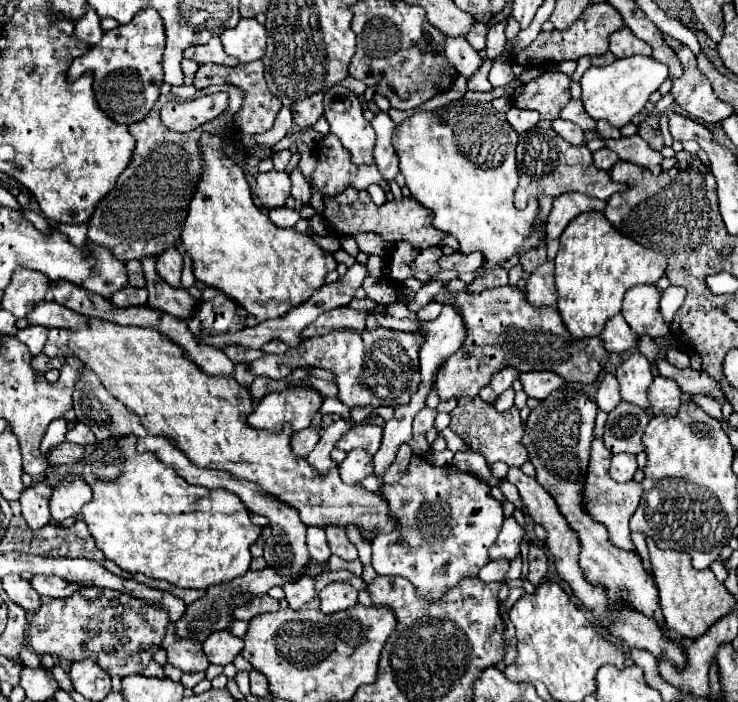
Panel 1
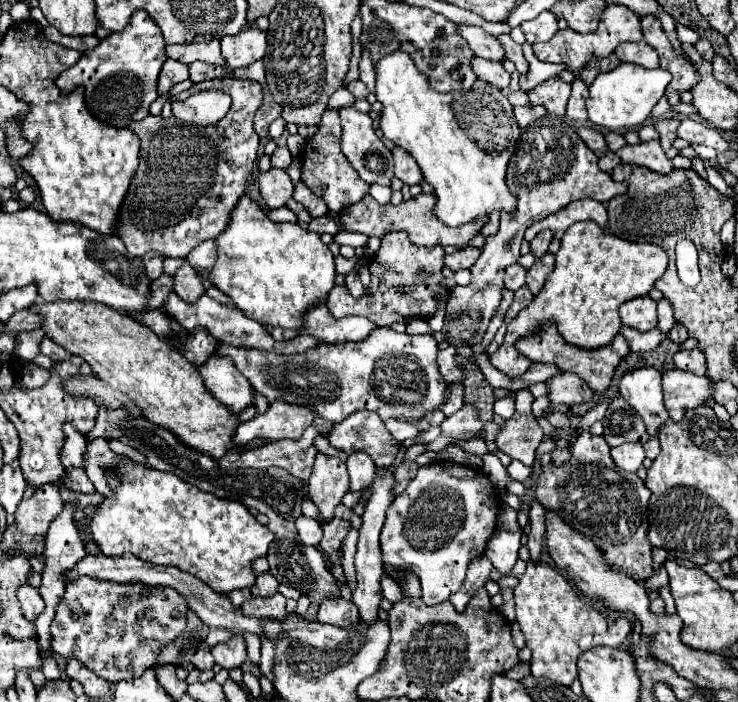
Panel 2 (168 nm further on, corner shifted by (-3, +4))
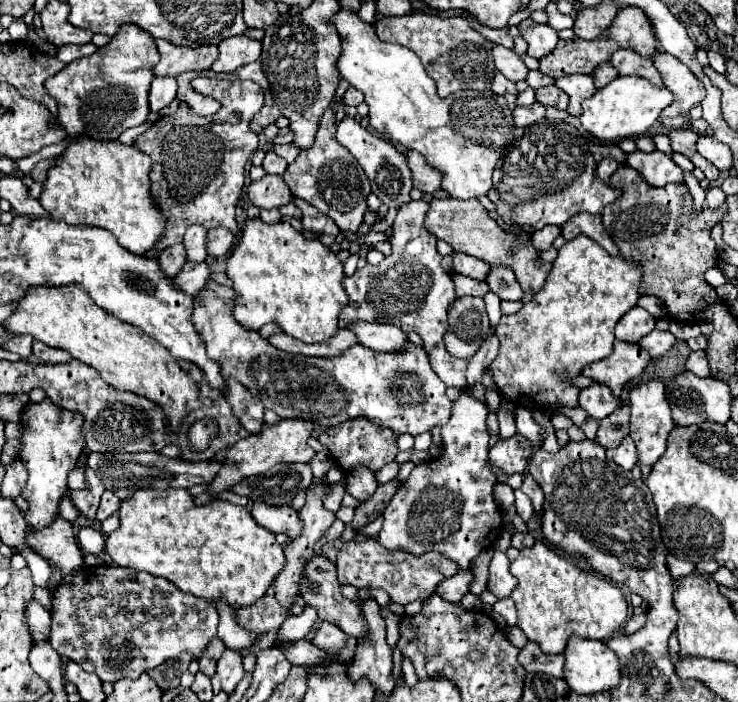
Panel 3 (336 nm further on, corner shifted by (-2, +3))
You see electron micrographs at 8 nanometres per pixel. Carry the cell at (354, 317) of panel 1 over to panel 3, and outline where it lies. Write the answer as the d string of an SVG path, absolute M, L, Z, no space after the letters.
M409 201L403 205L395 217L391 247L393 253L387 255L379 265L365 265L357 269L351 277L343 279L343 287L349 295L349 303L339 313L339 325L345 327L349 321L389 321L403 331L415 331L423 339L423 347L431 359L431 365L439 379L447 387L469 389L481 381L481 371L495 359L499 351L499 339L495 333L483 341L473 361L451 357L443 343L443 333L447 329L447 307L455 301L455 289L451 277L441 267L441 255L437 253L437 239L425 233L423 217L429 209L425 201Z

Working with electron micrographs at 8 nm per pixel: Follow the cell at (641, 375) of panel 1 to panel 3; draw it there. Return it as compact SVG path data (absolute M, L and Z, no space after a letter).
M661 381L639 383L629 391L629 407L631 407L631 437L639 451L639 463L655 465L657 459L665 451L665 441L669 431L675 427L671 419L671 409L665 401L665 387Z

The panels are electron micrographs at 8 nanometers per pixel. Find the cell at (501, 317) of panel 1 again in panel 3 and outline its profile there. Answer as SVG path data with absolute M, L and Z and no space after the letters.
M615 341L615 349L609 357L583 367L581 373L595 383L607 385L611 393L619 397L623 385L629 379L641 375L647 363L649 363L649 353L645 353L645 349L641 349L637 343Z

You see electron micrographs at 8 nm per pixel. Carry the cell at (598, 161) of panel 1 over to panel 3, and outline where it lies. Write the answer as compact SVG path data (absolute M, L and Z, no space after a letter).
M607 157L607 159L603 159L599 165L597 165L597 175L605 181L605 183L609 183L609 177L613 175L613 171L619 167L619 161L617 159L613 159L613 157Z

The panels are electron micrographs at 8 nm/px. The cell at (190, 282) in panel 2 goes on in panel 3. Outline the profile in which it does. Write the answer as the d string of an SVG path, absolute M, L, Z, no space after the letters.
M209 279L207 285L193 297L193 301L195 309L191 321L195 325L195 331L203 337L207 345L209 359L219 363L223 377L233 377L239 383L243 383L267 409L275 411L279 417L309 419L321 427L333 427L355 417L367 417L369 421L389 427L395 433L411 433L411 435L425 433L435 425L445 425L445 421L449 421L451 417L453 403L445 395L447 387L433 371L429 355L421 345L407 341L401 351L391 353L377 353L365 349L363 345L353 345L335 357L319 357L319 359L289 355L269 345L261 335L257 335L257 331L241 329L241 325L235 321L231 313L233 309L231 287L223 287L213 279Z

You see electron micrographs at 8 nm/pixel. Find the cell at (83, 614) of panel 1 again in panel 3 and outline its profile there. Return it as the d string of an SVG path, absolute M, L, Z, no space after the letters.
M99 565L81 567L71 577L63 579L61 589L53 593L53 625L51 625L51 645L63 657L77 661L87 673L95 673L103 683L115 683L123 677L137 679L147 669L161 665L167 659L177 657L181 651L189 651L191 657L199 657L207 641L217 635L219 617L215 605L181 593L169 581L153 577L151 573L141 573L135 569L125 569L119 565Z

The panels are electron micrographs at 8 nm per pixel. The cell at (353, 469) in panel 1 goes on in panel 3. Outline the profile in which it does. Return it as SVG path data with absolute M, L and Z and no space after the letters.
M359 465L359 467L355 467L353 471L347 473L345 489L347 489L349 495L353 495L359 501L365 501L367 497L371 497L375 493L377 485L379 483L375 479L375 473L365 465Z

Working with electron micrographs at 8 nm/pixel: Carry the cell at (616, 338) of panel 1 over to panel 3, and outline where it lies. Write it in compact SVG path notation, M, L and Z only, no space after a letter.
M653 329L649 335L645 335L639 345L641 349L645 349L651 357L659 357L663 355L667 349L671 349L675 345L675 337L669 333L669 331L659 331L659 329Z

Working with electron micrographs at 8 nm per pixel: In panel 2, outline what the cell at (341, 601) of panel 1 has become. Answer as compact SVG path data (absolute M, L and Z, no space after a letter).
M338 598L338 600L324 600L320 604L318 622L322 622L322 624L350 628L350 626L358 624L358 620L360 620L360 616L358 616L358 608L354 602Z

